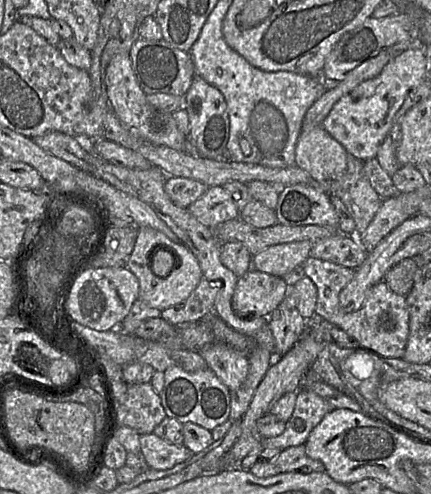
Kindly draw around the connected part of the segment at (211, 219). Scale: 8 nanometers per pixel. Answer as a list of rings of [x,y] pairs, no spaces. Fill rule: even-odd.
[[[209,186],[187,208],[199,222],[208,227],[214,227],[239,216],[237,205],[222,186]]]

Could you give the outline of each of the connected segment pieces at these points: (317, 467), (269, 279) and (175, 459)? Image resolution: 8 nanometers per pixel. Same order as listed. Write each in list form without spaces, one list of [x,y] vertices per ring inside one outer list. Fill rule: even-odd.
[[[302,444],[282,450],[269,462],[256,461],[248,471],[256,477],[267,478],[280,473],[295,471],[304,474],[325,472],[325,467],[320,461],[310,458],[306,454],[304,444]]]
[[[249,269],[237,279],[233,310],[244,319],[269,317],[289,293],[283,277]],[[244,314],[250,314],[244,317]]]
[[[154,433],[141,435],[140,446],[147,466],[155,470],[171,469],[193,455],[184,445],[171,444]]]

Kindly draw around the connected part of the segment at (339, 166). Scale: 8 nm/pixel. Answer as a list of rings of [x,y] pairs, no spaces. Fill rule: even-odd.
[[[321,124],[302,129],[295,149],[295,164],[321,183],[340,177],[347,168],[348,153]]]

